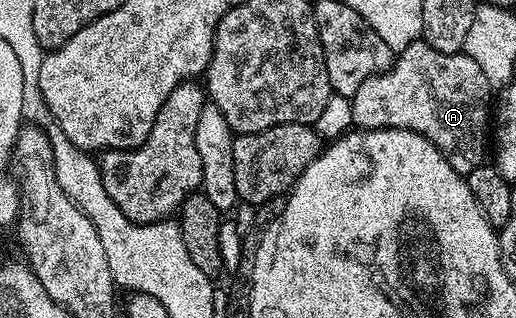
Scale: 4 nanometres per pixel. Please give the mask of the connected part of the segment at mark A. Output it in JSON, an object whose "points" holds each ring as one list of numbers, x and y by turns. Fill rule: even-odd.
{"points":[[416,40,411,46,407,46,402,52,396,53,392,66,385,72,380,72,374,76,369,76,367,82,363,82,363,86,359,86,359,90,355,90,353,95,353,122,358,129,366,128,406,128,420,136,426,136,436,148,443,154,443,158,447,158,447,162,451,162,451,166,463,177,468,177,471,170,475,170,480,164,486,163,485,156,485,139,491,136,491,87,487,82,487,78,483,76,483,71,471,59,471,57,456,52,455,54,443,54,439,50,435,50,431,46,427,46,425,41]]}

